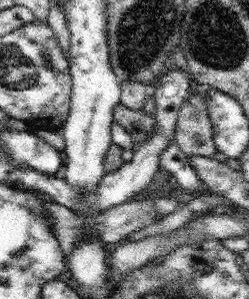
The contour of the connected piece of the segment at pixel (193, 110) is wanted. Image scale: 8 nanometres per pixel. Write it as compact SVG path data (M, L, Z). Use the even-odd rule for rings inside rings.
M191 94L177 114L175 142L187 156L211 157L217 151L206 94Z

